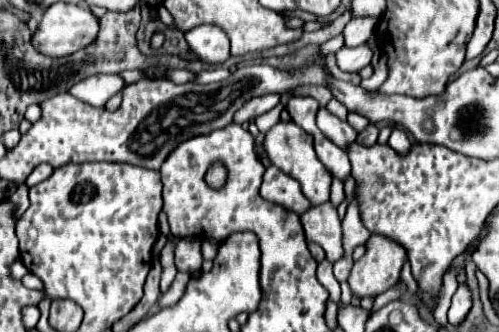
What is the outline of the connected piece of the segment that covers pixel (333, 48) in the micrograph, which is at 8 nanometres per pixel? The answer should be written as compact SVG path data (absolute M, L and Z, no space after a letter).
M335 36L335 38L331 38L329 42L325 42L325 44L319 46L319 56L325 58L327 54L335 54L341 46L343 46L343 38L341 38L341 36Z

